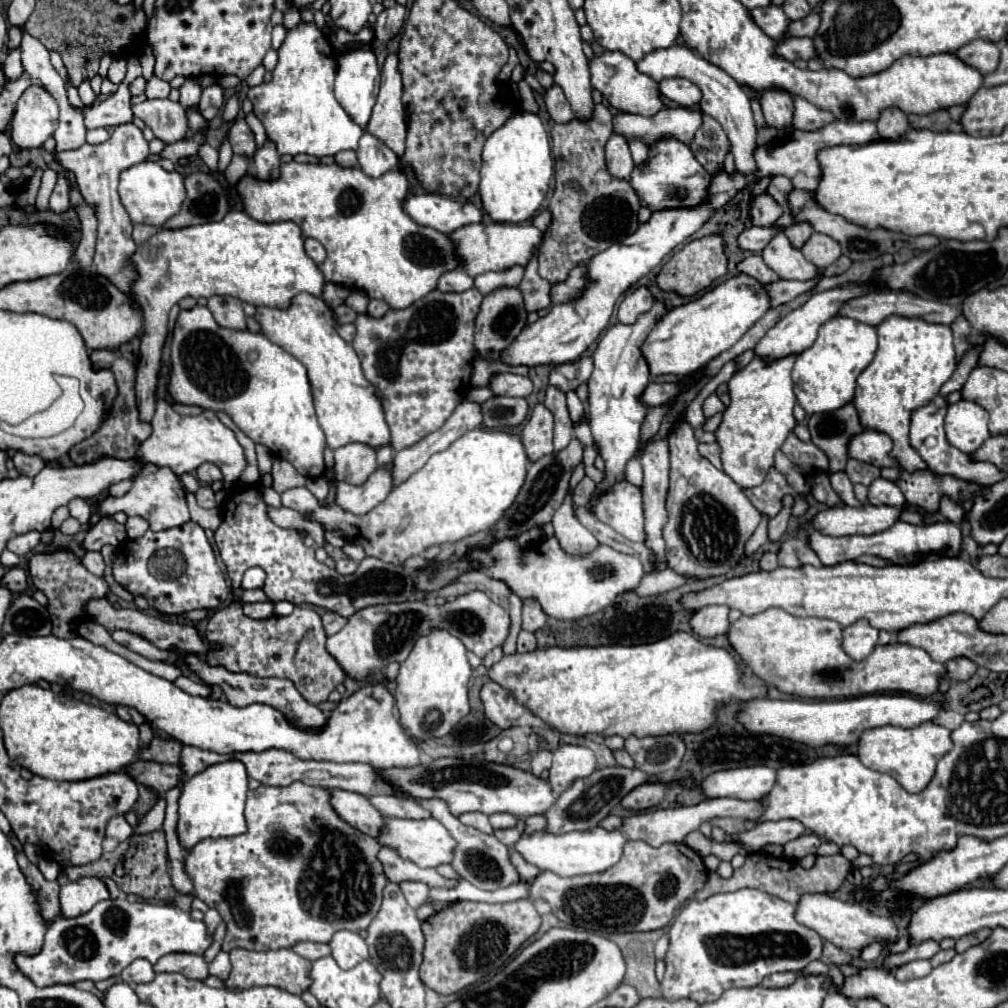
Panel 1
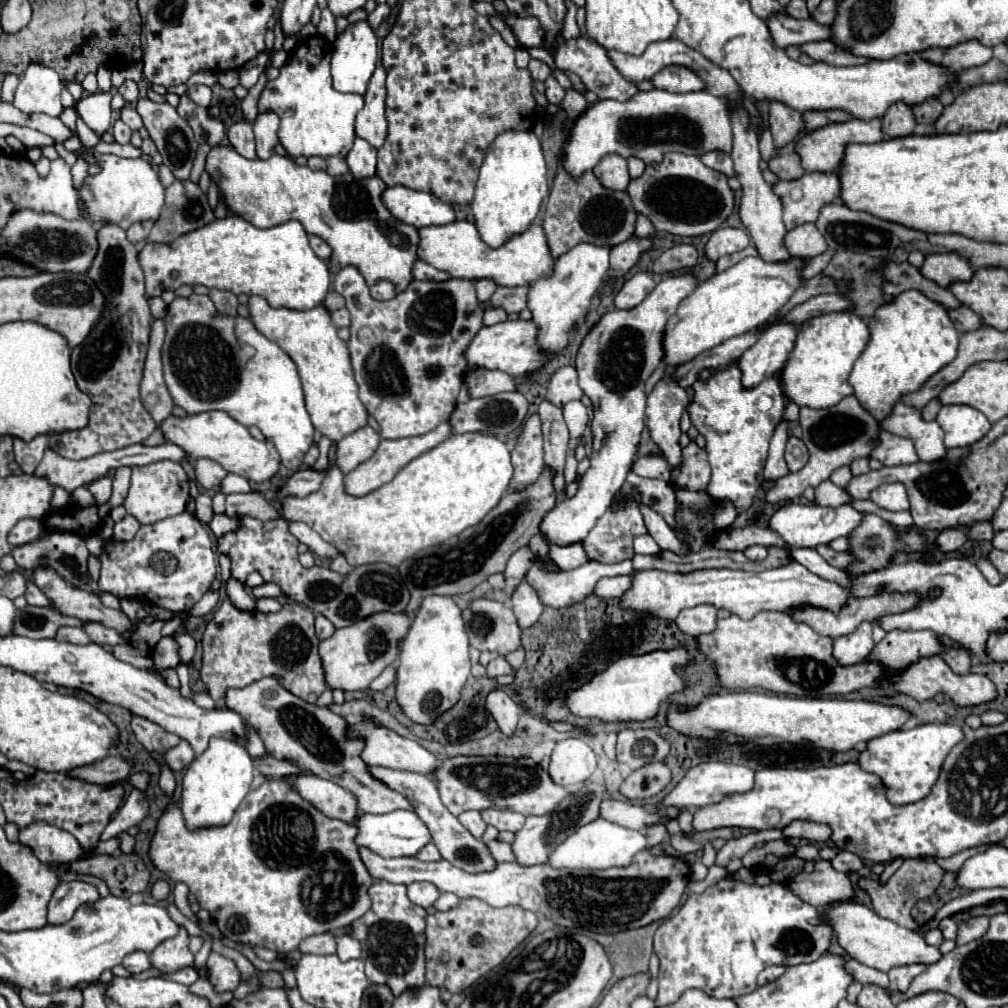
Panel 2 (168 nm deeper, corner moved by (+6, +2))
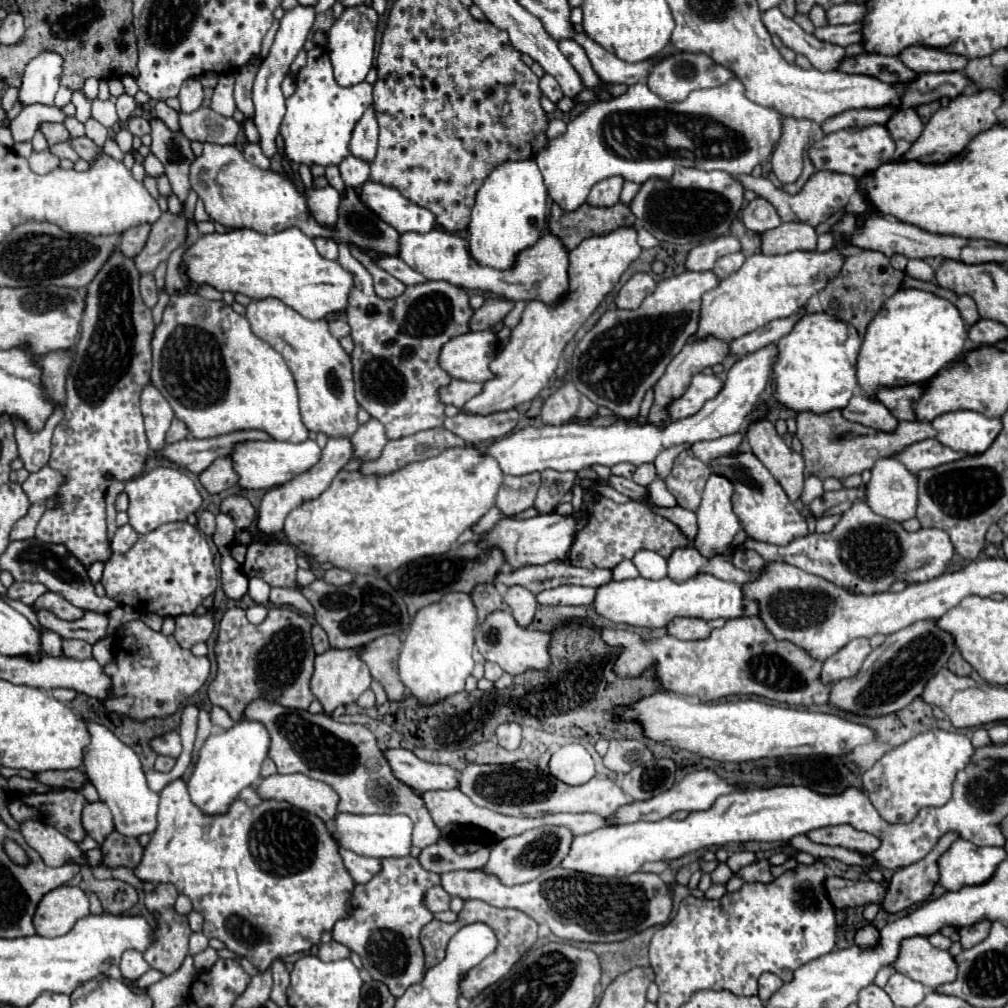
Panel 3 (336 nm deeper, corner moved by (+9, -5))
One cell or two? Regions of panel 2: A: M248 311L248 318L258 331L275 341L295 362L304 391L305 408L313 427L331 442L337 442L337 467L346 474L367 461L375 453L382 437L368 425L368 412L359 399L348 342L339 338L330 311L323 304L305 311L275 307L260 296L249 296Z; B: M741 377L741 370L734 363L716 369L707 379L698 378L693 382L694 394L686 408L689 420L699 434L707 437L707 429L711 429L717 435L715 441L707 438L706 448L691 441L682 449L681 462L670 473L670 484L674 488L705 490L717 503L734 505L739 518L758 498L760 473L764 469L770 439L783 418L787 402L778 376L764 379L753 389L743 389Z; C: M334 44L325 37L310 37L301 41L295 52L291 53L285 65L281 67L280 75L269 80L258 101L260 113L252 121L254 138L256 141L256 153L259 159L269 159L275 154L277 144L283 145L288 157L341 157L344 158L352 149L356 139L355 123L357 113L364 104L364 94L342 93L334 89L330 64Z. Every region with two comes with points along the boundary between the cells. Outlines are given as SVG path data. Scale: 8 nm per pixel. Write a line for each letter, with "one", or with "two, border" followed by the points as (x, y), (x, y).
A: two, border (367, 425), (364, 424), (337, 442)
B: two, border (706, 448), (711, 474), (704, 489)
C: two, border (260, 112), (272, 110), (279, 117), (277, 136), (280, 142)

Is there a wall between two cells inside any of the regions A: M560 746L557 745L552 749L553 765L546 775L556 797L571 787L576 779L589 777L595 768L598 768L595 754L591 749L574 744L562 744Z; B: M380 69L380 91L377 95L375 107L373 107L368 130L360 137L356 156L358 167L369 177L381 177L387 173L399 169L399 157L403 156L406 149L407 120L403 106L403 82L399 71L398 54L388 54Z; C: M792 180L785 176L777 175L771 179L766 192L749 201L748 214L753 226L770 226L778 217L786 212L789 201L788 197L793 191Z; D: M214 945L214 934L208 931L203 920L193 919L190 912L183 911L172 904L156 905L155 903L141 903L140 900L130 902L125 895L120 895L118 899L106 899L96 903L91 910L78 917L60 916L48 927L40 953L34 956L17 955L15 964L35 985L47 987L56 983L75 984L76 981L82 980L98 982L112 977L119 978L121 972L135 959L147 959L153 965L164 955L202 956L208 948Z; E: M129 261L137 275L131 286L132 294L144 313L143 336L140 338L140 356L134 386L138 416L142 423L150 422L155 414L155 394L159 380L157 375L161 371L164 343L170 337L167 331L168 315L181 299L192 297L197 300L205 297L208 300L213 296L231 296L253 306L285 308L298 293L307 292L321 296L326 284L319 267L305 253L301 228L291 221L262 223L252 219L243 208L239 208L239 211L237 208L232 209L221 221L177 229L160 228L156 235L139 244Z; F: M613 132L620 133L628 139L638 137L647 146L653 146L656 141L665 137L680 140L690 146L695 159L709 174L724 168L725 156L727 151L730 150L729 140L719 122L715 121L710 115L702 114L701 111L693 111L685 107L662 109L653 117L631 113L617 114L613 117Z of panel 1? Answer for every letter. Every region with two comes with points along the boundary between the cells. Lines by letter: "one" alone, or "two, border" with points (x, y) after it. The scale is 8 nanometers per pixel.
A: one
B: two, border (367, 131), (379, 138), (398, 157)
C: two, border (766, 191), (776, 200), (786, 209)
D: one
E: one
F: two, border (702, 114), (700, 125), (694, 132), (689, 144)

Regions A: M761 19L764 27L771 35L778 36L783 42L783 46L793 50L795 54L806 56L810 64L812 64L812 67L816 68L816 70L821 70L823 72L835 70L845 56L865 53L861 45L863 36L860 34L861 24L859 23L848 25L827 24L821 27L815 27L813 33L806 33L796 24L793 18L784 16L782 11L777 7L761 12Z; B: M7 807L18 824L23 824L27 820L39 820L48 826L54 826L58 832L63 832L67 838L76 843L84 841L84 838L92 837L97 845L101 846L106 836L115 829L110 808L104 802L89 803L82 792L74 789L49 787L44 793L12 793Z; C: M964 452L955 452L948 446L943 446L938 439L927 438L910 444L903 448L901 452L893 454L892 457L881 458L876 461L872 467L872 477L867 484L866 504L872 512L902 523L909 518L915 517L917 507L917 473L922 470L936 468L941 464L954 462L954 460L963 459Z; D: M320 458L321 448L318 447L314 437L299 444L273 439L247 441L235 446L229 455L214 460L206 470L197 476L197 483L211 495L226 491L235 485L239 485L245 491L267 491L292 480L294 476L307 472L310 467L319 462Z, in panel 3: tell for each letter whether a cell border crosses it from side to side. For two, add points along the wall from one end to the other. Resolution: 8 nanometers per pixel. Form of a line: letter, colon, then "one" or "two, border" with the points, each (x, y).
A: two, border (812, 34), (822, 41), (835, 45), (845, 46), (850, 43), (860, 43)
B: two, border (89, 803), (80, 812), (81, 824), (87, 836)
C: two, border (890, 457), (897, 459), (909, 471), (916, 473)
D: two, border (229, 455), (237, 476), (237, 484)

